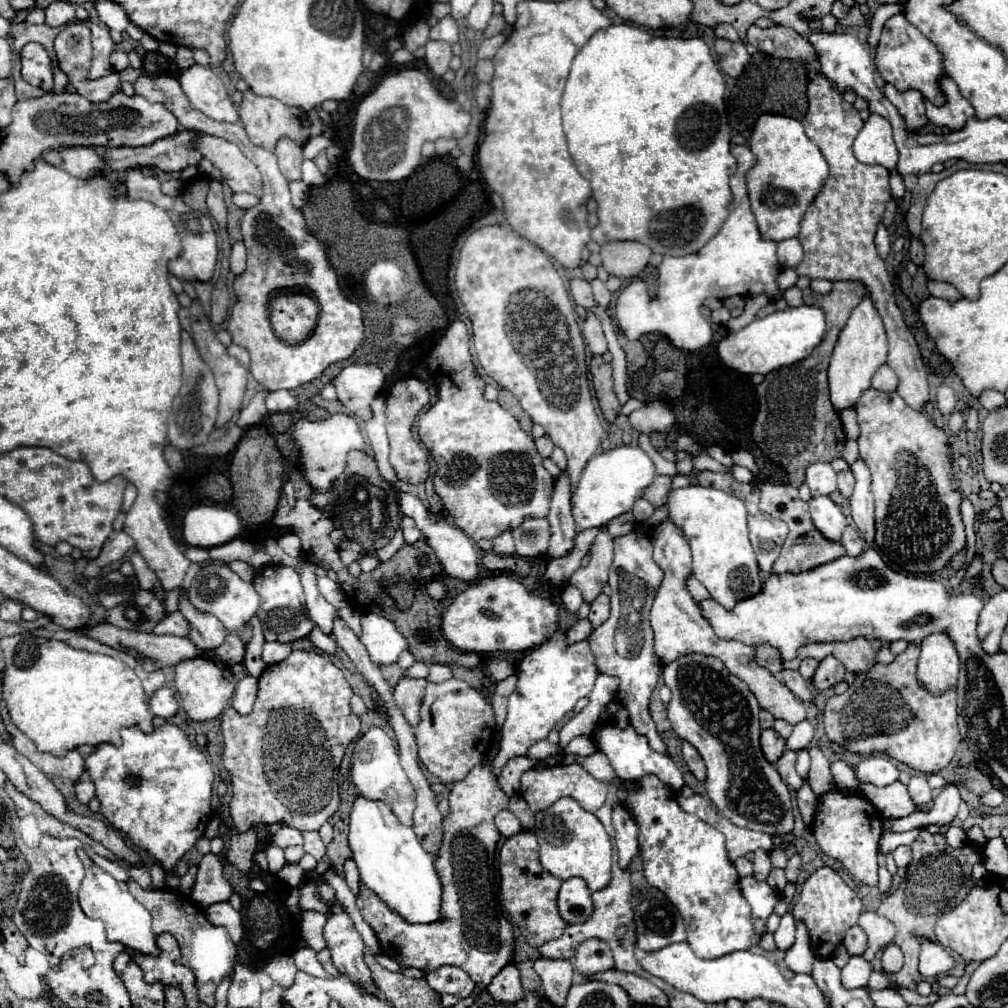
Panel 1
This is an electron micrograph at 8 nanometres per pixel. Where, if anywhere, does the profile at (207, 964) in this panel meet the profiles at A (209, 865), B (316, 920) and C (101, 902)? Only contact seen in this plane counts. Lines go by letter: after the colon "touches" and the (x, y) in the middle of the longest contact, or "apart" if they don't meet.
A: touches (194, 905)
B: apart
C: touches (144, 906)

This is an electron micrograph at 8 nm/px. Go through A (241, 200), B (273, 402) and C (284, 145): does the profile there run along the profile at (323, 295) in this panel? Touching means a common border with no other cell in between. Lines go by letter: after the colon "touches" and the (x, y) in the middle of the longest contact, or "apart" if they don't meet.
A: touches (254, 205)
B: touches (282, 389)
C: touches (279, 168)

